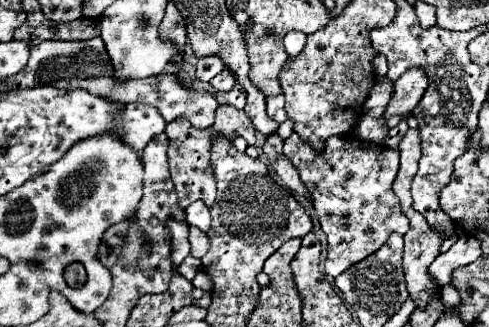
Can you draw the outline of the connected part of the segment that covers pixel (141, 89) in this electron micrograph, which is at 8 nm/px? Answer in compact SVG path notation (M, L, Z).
M100 37L88 41L42 41L40 45L30 47L30 61L18 75L18 87L28 89L38 85L50 85L66 91L84 89L96 97L104 97L114 103L152 103L160 111L164 121L184 117L192 123L192 127L198 129L206 129L214 123L214 111L218 107L212 93L184 87L174 73L162 73L144 81L118 79L114 75L114 65L106 53L106 45Z

